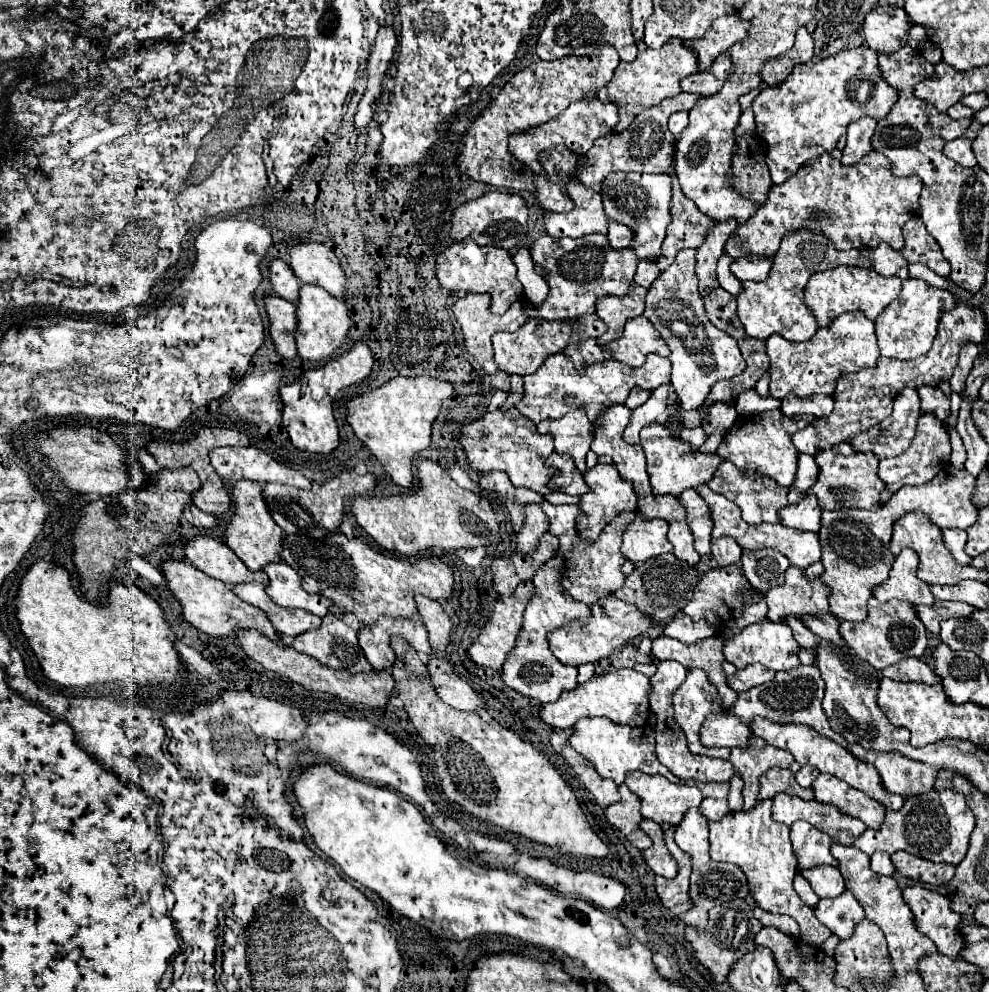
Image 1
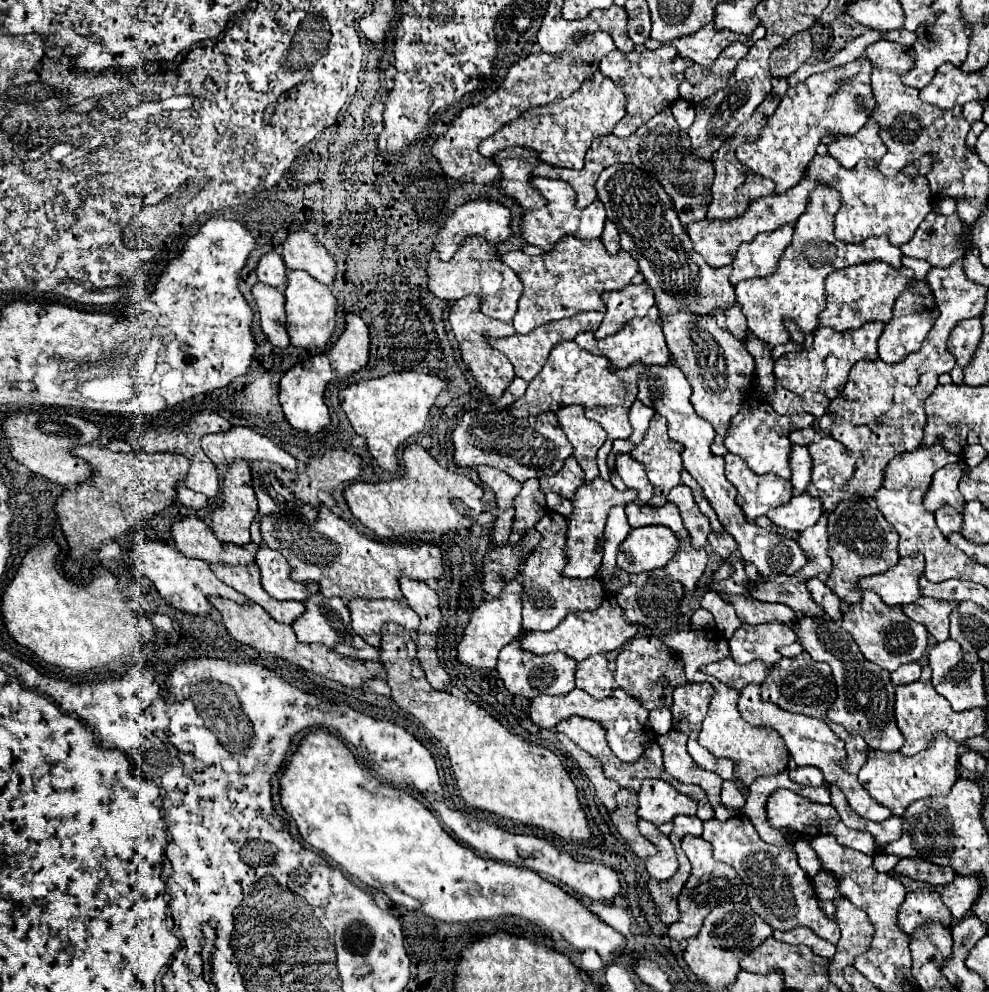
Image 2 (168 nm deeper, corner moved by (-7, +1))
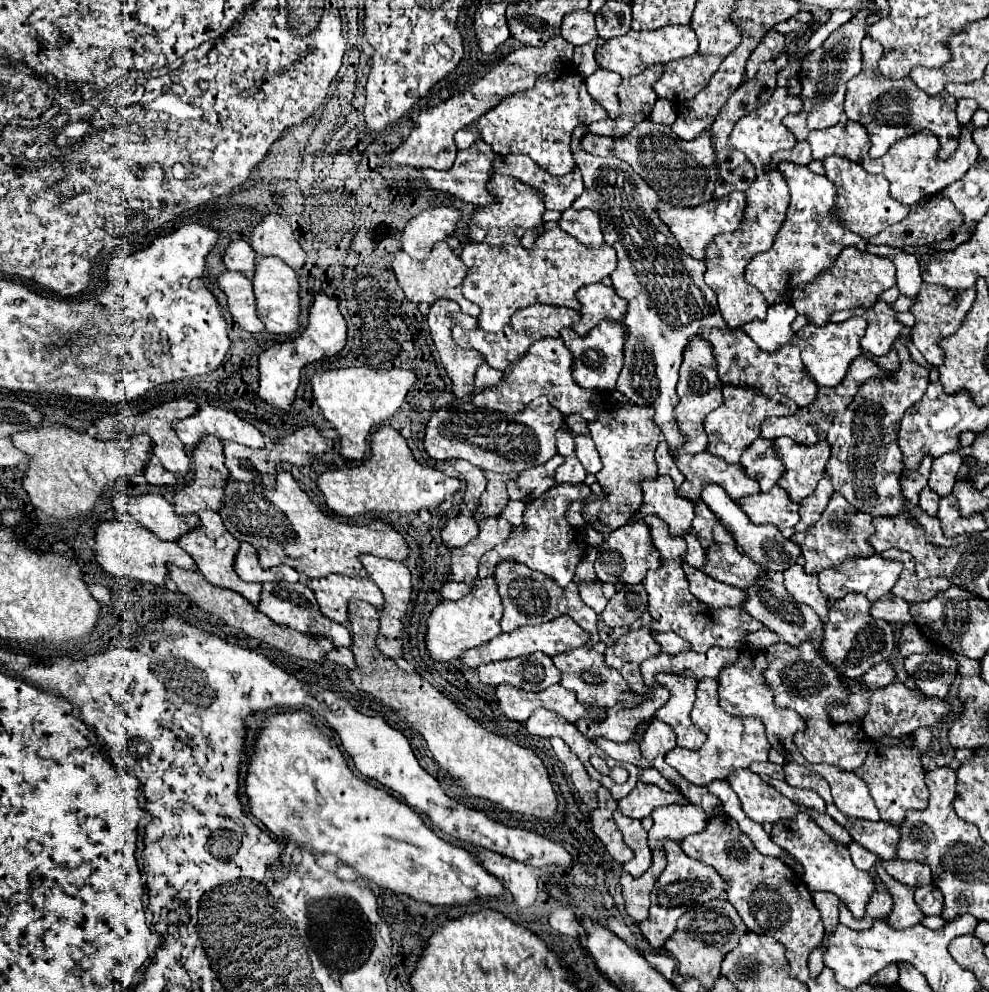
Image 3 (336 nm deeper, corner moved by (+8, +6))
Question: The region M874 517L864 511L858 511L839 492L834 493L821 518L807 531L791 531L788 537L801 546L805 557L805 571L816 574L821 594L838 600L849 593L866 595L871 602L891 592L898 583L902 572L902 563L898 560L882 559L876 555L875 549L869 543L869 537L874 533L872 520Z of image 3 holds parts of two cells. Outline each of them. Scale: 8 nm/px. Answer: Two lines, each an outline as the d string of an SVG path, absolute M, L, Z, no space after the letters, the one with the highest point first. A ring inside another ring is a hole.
M836 492L815 525L809 527L807 531L791 531L788 537L801 546L802 555L805 557L805 571L810 574L819 574L820 571L841 565L845 560L876 554L869 543L869 537L874 533L873 519L872 515L858 511L839 492Z
M874 554L865 558L845 560L837 567L820 571L819 574L816 574L816 577L818 578L818 587L821 594L825 594L831 600L842 599L849 593L857 593L866 595L869 601L875 602L883 595L891 592L893 586L898 583L902 569L902 563L898 560L886 560Z

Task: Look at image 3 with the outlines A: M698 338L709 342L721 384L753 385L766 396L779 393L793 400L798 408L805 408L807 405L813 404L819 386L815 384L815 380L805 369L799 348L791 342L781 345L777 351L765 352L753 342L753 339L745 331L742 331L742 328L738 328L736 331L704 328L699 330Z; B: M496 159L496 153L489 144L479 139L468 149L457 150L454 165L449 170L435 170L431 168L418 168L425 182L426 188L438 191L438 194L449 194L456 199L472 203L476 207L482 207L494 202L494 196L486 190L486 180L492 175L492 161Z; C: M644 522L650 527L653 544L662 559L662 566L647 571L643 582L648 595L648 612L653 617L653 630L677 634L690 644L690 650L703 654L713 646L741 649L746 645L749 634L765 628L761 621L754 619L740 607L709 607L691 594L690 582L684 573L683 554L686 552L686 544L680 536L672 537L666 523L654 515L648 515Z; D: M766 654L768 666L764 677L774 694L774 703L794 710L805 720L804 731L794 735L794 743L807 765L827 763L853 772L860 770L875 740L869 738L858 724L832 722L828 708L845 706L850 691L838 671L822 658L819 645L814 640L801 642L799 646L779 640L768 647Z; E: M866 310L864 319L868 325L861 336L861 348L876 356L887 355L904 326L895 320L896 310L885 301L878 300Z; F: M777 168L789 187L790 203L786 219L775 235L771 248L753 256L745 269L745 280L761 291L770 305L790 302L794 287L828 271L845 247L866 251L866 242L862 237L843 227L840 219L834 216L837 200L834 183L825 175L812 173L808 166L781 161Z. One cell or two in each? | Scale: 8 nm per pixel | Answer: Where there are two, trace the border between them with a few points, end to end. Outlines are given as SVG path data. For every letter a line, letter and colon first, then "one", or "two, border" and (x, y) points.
A: one
B: one
C: one
D: one
E: one
F: one

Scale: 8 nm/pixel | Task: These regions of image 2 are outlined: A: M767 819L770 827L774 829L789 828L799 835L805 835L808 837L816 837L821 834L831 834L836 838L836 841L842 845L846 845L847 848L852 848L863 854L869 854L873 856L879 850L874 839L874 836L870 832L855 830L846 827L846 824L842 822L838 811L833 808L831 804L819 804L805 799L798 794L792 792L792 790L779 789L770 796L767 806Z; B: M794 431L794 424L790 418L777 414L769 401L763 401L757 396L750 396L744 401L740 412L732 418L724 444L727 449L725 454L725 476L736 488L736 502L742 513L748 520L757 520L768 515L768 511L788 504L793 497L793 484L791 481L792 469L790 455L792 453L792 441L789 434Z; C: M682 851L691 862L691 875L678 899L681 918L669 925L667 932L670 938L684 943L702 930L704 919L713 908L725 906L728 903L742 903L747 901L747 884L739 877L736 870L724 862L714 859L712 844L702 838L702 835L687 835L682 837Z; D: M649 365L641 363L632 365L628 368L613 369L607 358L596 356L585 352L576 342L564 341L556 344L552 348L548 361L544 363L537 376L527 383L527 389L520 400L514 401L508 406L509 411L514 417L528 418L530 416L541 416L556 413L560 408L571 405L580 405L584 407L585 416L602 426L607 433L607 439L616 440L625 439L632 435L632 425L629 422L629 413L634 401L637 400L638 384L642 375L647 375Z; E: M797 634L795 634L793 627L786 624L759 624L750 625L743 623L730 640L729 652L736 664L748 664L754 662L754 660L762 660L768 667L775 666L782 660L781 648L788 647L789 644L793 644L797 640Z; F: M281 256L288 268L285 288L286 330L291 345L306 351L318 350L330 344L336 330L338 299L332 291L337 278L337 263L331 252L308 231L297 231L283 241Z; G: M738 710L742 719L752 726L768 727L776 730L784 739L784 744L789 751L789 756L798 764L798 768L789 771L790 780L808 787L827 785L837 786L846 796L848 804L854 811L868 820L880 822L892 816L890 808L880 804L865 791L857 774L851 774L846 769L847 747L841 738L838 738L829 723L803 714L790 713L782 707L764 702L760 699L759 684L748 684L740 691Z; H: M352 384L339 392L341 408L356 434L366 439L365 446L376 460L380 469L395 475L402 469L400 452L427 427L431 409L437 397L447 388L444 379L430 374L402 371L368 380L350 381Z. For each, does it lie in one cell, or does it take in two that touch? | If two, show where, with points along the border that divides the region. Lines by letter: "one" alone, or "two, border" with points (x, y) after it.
A: one
B: two, border (727, 452), (735, 453), (756, 473), (773, 472), (790, 480)
C: one
D: one
E: one
F: two, border (289, 271), (296, 269), (307, 271), (321, 283), (331, 287)
G: two, border (798, 767), (804, 765), (817, 767), (821, 771), (826, 783)
H: one

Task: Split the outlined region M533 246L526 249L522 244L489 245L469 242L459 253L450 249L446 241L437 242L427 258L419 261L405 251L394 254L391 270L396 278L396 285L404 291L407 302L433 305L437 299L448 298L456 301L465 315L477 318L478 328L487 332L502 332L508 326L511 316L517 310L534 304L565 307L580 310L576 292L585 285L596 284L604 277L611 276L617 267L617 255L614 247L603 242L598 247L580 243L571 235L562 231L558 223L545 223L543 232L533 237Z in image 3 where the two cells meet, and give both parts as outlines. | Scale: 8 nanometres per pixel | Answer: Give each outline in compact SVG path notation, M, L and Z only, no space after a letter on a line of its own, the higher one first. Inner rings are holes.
M557 222L545 223L543 232L535 235L533 241L531 249L522 244L469 242L459 252L466 267L462 295L479 307L477 324L482 331L502 332L517 310L534 304L580 310L576 296L578 289L601 282L617 267L614 247L606 242L598 247L580 243L562 231Z
M446 241L437 242L428 257L421 261L405 254L405 251L396 252L391 263L391 270L397 280L396 285L404 291L407 302L433 305L437 299L448 298L456 301L465 315L477 318L480 313L479 307L464 299L462 295L461 285L466 275L466 267L459 253L451 250Z

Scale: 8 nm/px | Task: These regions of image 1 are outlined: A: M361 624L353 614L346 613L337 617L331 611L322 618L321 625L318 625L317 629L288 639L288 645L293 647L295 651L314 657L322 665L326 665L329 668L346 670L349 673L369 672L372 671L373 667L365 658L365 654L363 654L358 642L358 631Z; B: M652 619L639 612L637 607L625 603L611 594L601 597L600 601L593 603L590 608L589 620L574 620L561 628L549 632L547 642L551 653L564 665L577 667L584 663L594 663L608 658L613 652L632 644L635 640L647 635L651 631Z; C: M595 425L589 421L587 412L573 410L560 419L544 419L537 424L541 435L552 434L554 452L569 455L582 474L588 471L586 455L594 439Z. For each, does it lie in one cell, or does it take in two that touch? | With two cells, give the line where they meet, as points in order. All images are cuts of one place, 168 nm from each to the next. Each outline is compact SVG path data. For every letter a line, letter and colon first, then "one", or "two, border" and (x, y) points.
A: one
B: one
C: one

